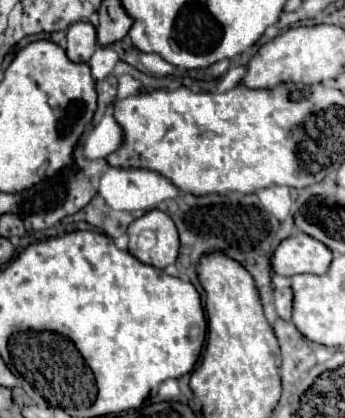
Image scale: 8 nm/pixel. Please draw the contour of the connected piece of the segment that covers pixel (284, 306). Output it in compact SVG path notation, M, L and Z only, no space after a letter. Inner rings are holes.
M291 288L273 290L273 304L275 304L277 316L289 322L291 320L291 304L293 304L293 292L291 292Z

